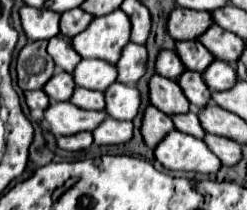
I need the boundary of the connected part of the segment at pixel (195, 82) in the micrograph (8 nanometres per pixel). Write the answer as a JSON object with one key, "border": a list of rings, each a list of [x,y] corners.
{"border":[[[184,71],[176,83],[180,85],[182,93],[186,95],[186,99],[192,105],[204,107],[210,101],[210,89],[206,87],[206,83],[198,71]]]}

